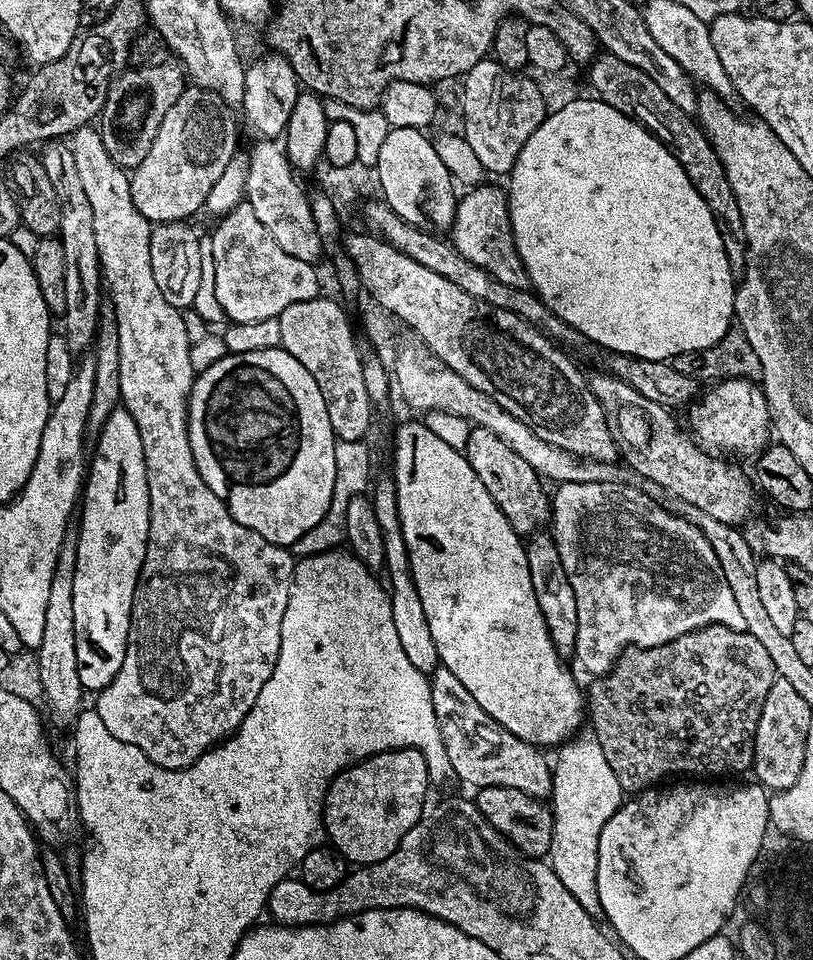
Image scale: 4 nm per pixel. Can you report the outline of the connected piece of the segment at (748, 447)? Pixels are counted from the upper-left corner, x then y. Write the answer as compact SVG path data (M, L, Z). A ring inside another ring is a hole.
M721 380L709 388L712 389L706 394L704 392L687 409L687 427L691 435L705 449L716 454L733 452L736 456L759 457L770 444L768 432L770 436L770 429L774 424L772 410L768 407L767 398L764 397L763 387L750 380Z

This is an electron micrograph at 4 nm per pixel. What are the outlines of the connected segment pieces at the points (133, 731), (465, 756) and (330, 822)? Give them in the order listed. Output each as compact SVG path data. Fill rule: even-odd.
M85 126L77 128L70 137L70 147L73 152L75 165L78 166L79 179L82 181L83 189L86 190L87 201L90 202L91 213L94 214L94 235L97 242L97 256L100 259L100 271L102 273L103 283L112 291L112 308L114 319L116 321L116 329L118 330L118 378L120 379L120 398L122 406L127 409L130 415L134 418L134 422L138 426L138 434L142 438L142 450L146 458L146 482L148 483L148 513L150 514L150 522L148 523L148 545L146 546L146 554L142 562L142 570L140 577L136 583L134 590L134 598L132 599L132 617L130 618L130 630L128 631L128 645L126 646L126 658L122 658L122 670L118 670L118 674L111 680L101 692L95 697L96 704L94 704L94 711L98 714L98 718L102 718L102 723L106 725L106 730L110 730L110 734L114 734L114 738L122 738L122 742L130 742L130 746L138 746L138 750L142 750L142 754L146 754L158 766L163 768L189 768L203 752L209 752L210 749L215 748L217 744L228 739L233 732L239 728L240 723L246 718L246 714L250 714L250 710L258 702L258 694L262 694L262 686L266 686L266 682L270 682L270 674L274 674L274 666L278 662L278 650L282 646L282 614L286 614L286 606L290 602L290 590L292 589L292 569L294 567L294 557L287 547L270 542L266 538L262 538L262 534L258 534L254 530L250 530L246 526L242 526L230 514L228 507L222 502L222 498L218 498L218 494L214 494L214 490L210 490L210 486L206 486L206 482L202 482L202 474L198 472L198 466L194 460L194 454L190 448L190 438L188 437L188 395L192 392L192 383L196 381L198 375L195 368L190 362L190 350L194 343L193 337L188 337L188 324L184 321L185 313L179 308L170 306L170 302L166 302L166 298L162 298L162 290L158 290L158 282L154 282L154 270L150 270L150 234L153 230L153 225L147 218L138 210L138 206L134 206L134 198L132 197L132 181L129 173L118 166L118 162L114 162L114 158L110 158L110 154L106 150L106 146L102 142L99 131L95 127Z
M439 667L431 673L432 701L434 714L438 718L438 726L442 730L442 742L446 746L446 755L450 757L450 766L454 770L456 780L465 780L473 784L473 789L487 788L488 785L506 786L514 790L522 790L537 798L548 798L552 795L552 774L550 760L535 744L527 744L522 738L510 734L474 698L470 690L458 682L450 670Z
M395 748L392 752L379 752L368 760L361 760L350 768L339 772L328 788L328 796L324 799L324 827L331 847L344 855L352 866L377 864L390 854L402 842L402 838L425 815L424 799L428 796L430 781L428 763L418 750L413 748Z

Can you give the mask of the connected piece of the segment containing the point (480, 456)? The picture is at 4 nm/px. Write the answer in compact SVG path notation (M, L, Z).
M473 427L469 434L466 455L470 466L474 466L474 474L478 474L482 486L486 486L490 498L494 498L498 510L502 510L506 522L510 522L517 536L531 537L543 529L540 528L543 524L545 527L549 523L552 505L549 489L544 489L545 481L534 470L534 466L525 462L509 444L502 442L498 434L485 428Z

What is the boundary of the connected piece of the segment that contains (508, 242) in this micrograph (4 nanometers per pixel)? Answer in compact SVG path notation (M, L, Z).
M485 182L459 197L456 201L455 223L450 228L450 243L466 258L466 262L474 262L474 266L482 266L489 275L496 279L497 285L524 290L529 287L528 271L518 254L518 246L514 242L508 194L503 187L491 188Z

